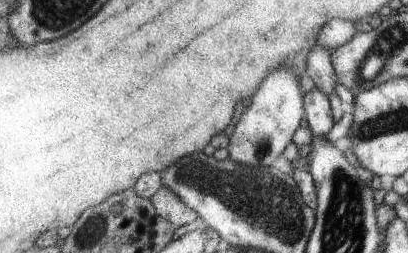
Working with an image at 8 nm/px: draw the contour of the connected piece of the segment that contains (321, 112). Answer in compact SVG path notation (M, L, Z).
M316 88L306 95L308 122L312 132L317 135L329 135L331 129L337 125L333 115L331 99L325 91Z

